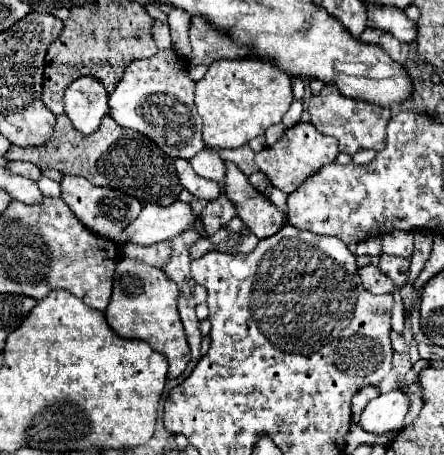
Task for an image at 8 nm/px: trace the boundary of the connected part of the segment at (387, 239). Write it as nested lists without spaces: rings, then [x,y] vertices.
[[[390,231],[390,233],[382,235],[382,253],[410,259],[412,239],[414,239],[414,235],[408,231]]]

